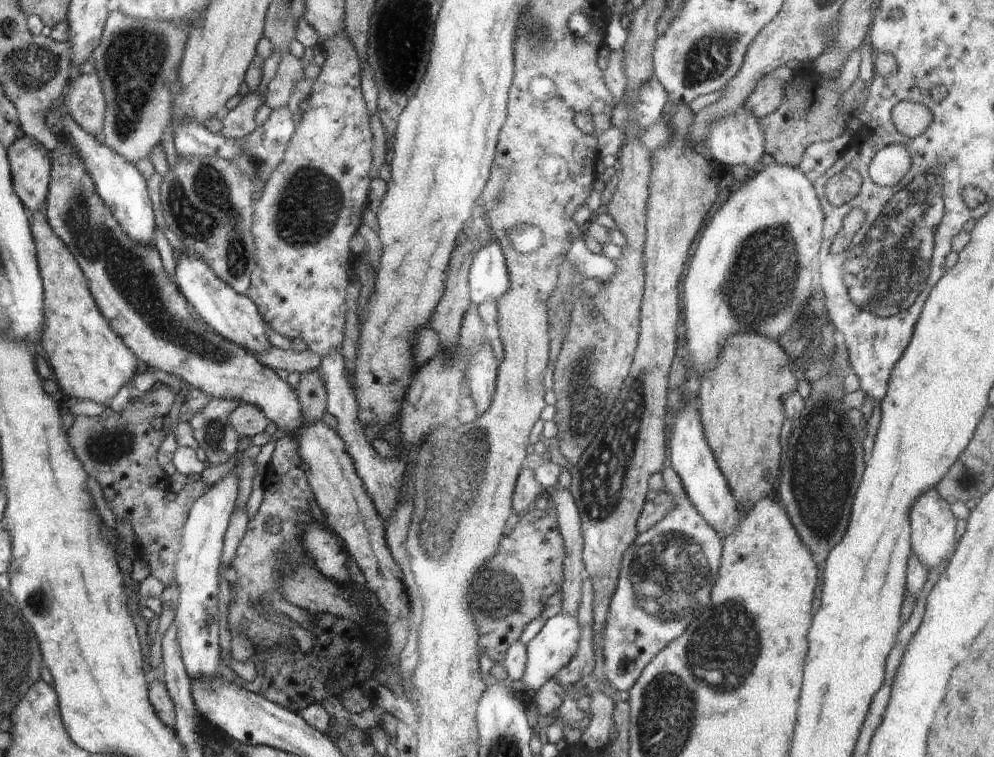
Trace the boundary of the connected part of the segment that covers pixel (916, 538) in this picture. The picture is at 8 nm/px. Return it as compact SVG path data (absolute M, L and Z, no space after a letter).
M935 488L926 490L922 496L918 496L916 502L910 508L910 542L912 552L918 556L918 560L927 566L929 570L938 568L946 558L950 558L958 542L956 538L956 517L950 509L950 503L946 502Z

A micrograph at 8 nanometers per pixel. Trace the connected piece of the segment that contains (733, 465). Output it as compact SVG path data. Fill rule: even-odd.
M738 332L726 340L722 352L720 352L720 360L718 360L718 366L712 368L712 370L704 370L702 376L699 379L699 389L697 390L697 399L699 400L699 413L701 416L701 423L704 427L704 436L706 442L713 452L718 468L727 480L729 492L732 492L732 496L738 500L738 506L740 510L745 514L754 506L759 500L770 496L772 488L774 488L774 482L778 478L778 472L780 472L780 428L784 424L785 419L785 400L788 400L788 396L796 391L798 380L794 377L795 369L791 364L791 358L784 352L781 345L776 344L778 340L772 340L768 336L760 336L760 334L754 334L754 332Z

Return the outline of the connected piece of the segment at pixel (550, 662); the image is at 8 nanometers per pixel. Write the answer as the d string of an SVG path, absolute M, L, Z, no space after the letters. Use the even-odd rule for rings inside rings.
M561 612L546 620L542 629L528 644L526 644L527 660L521 679L530 690L540 690L543 684L552 679L562 668L566 666L574 656L580 640L580 624L577 616L562 614Z

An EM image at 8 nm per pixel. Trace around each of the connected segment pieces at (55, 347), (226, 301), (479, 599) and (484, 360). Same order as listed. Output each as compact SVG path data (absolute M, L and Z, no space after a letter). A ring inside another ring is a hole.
M42 209L34 212L33 233L42 280L45 280L45 330L40 344L53 378L64 394L78 401L92 400L108 406L118 390L135 378L138 358L98 308L88 277L68 245L54 232L48 213Z
M180 251L180 253L180 260L178 264L176 263L175 283L187 302L192 304L196 314L200 315L201 321L207 326L210 326L211 330L222 338L244 347L250 353L264 354L271 345L267 335L268 324L266 324L254 302L247 296L239 295L237 292L234 292L228 284L224 284L224 282L212 272L212 269L204 260L192 255L189 256L182 251Z
M532 507L520 515L513 531L500 541L498 552L474 576L469 590L470 612L477 624L479 654L489 656L493 662L501 661L507 648L519 640L529 622L542 615L547 600L561 590L564 582L563 562L566 556L564 540L560 534L555 508L540 510Z
M489 343L482 344L468 364L466 393L472 397L480 415L490 408L498 367L499 362L494 357Z

